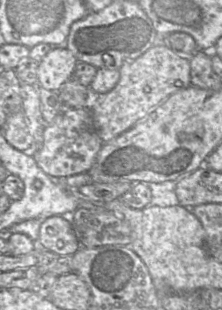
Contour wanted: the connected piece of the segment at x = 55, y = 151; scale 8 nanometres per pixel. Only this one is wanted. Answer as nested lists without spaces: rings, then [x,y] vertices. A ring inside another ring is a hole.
[[[62,107],[54,121],[44,130],[43,145],[33,156],[38,166],[51,178],[88,173],[103,146],[97,134],[91,110]]]

